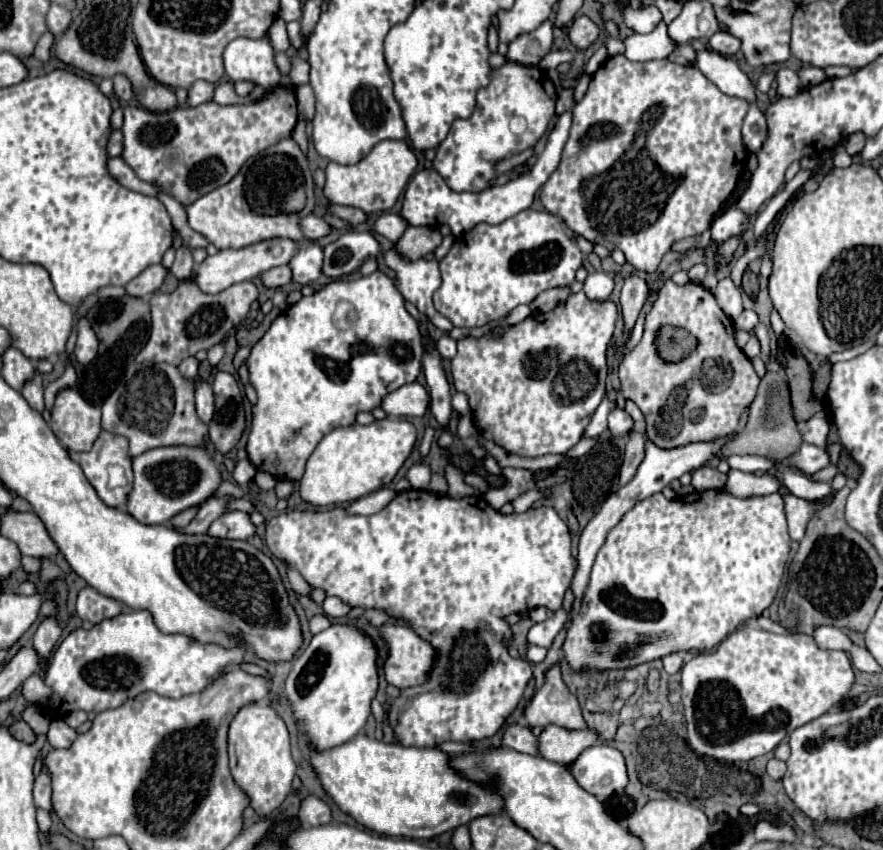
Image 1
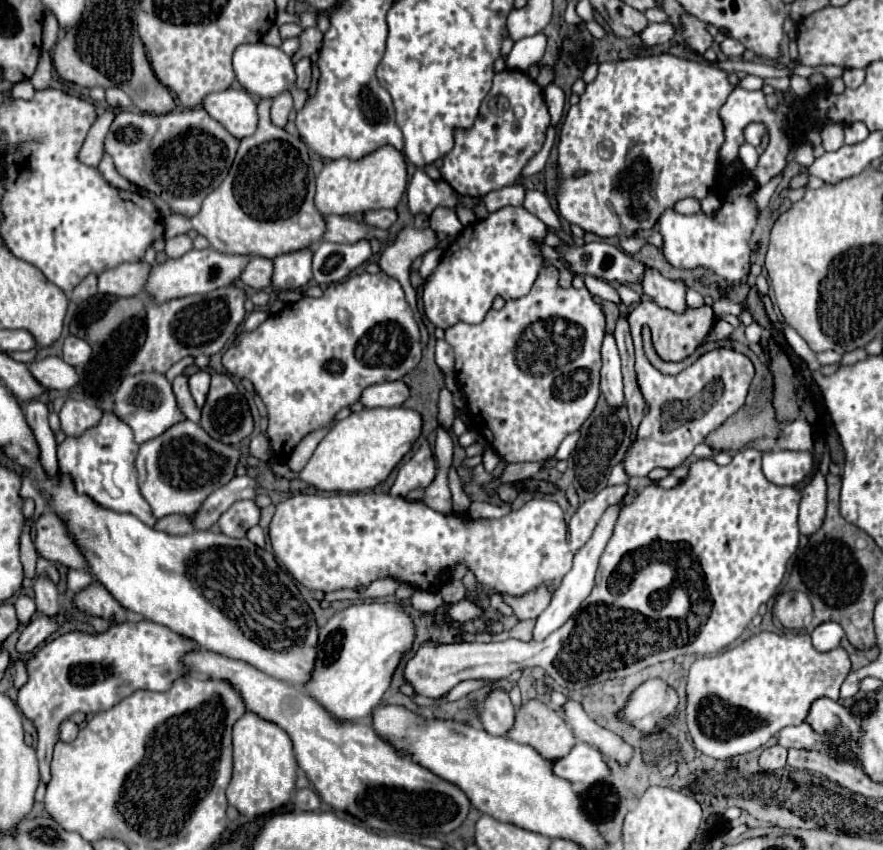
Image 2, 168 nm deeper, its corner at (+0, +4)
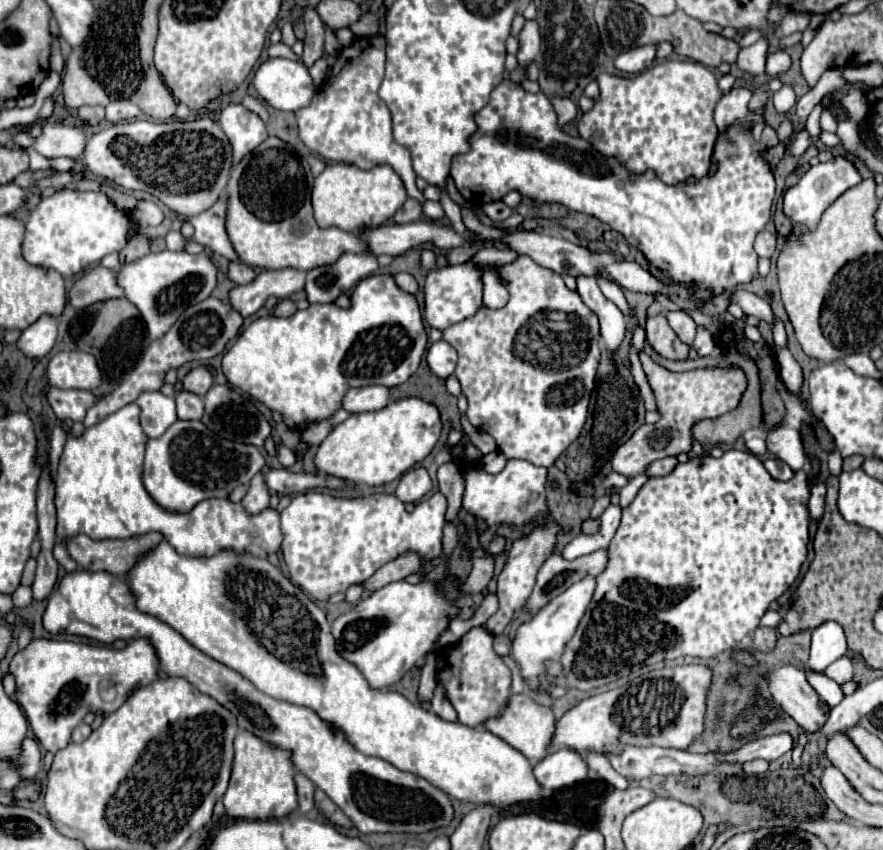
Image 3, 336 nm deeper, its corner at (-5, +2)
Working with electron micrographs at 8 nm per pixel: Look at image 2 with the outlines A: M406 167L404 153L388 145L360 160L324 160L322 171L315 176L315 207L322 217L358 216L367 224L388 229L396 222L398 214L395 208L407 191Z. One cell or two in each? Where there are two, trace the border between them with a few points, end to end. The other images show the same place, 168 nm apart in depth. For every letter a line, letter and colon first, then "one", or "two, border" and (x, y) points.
A: two, border (394, 209), (380, 208), (367, 210), (360, 216)

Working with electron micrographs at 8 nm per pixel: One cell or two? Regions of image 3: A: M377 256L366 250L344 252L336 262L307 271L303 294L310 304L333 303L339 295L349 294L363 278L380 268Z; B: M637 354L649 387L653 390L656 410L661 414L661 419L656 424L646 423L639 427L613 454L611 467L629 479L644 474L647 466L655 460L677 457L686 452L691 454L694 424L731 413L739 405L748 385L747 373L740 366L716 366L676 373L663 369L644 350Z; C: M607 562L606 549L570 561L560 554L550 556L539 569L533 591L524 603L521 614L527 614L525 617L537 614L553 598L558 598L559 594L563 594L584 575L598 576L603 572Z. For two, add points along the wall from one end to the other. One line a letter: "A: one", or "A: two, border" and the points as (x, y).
A: one
B: one
C: one

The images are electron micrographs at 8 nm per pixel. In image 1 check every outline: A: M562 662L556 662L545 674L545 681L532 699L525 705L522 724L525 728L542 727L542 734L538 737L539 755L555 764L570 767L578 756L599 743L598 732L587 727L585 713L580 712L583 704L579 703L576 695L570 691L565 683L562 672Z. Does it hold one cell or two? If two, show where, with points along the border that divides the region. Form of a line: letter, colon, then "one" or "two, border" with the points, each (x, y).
A: two, border (586, 727), (575, 730), (556, 723), (550, 723), (544, 728)

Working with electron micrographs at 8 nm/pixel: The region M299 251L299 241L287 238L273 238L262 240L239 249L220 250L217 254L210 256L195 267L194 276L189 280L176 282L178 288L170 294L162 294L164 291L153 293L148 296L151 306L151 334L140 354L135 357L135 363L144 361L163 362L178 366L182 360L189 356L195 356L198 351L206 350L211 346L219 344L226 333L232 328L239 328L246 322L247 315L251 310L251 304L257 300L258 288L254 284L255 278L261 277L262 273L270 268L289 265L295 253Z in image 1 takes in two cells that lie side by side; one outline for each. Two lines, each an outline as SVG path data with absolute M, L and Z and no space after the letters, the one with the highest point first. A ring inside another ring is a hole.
M279 237L262 240L239 249L220 250L213 256L208 255L201 264L195 267L192 279L205 294L219 294L229 286L261 277L262 273L270 268L289 265L290 260L298 251L299 241Z
M193 279L176 282L178 288L170 294L164 291L148 296L151 306L151 334L135 363L144 361L163 362L178 366L182 360L195 356L198 351L206 350L219 344L232 328L239 328L246 322L251 304L257 300L258 288L253 281L244 281L229 286L219 294L205 294Z

